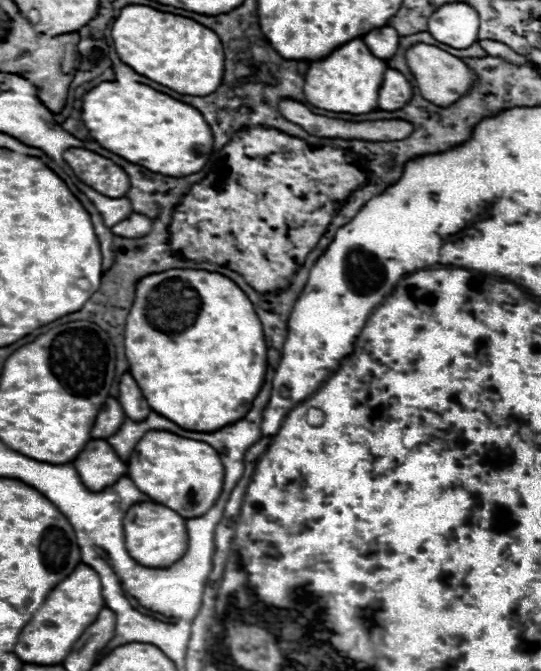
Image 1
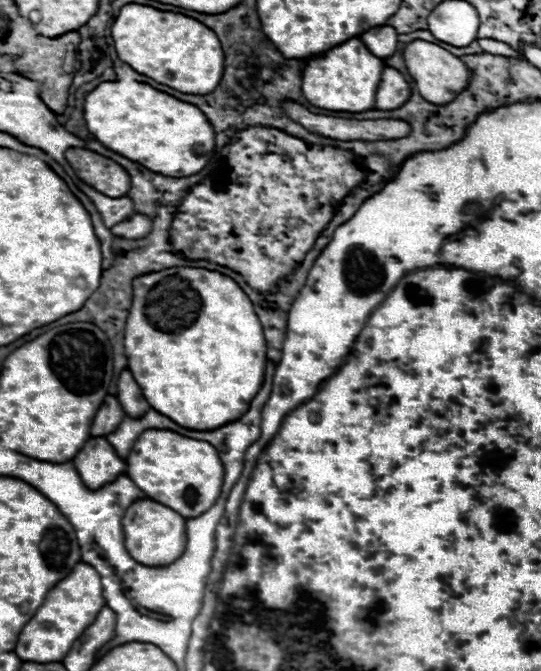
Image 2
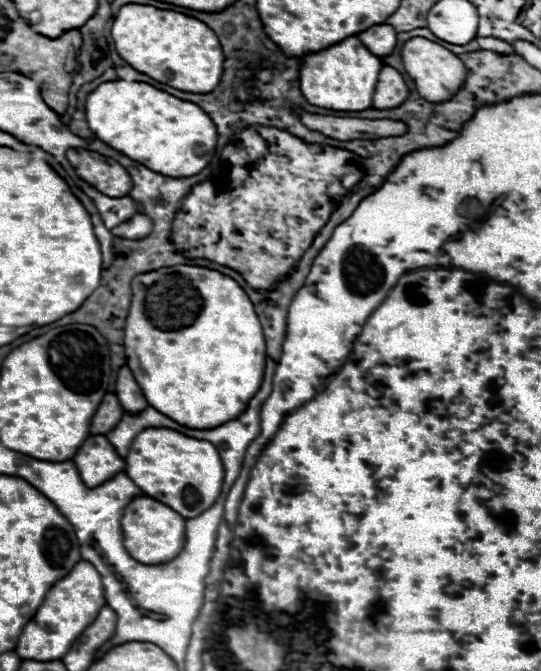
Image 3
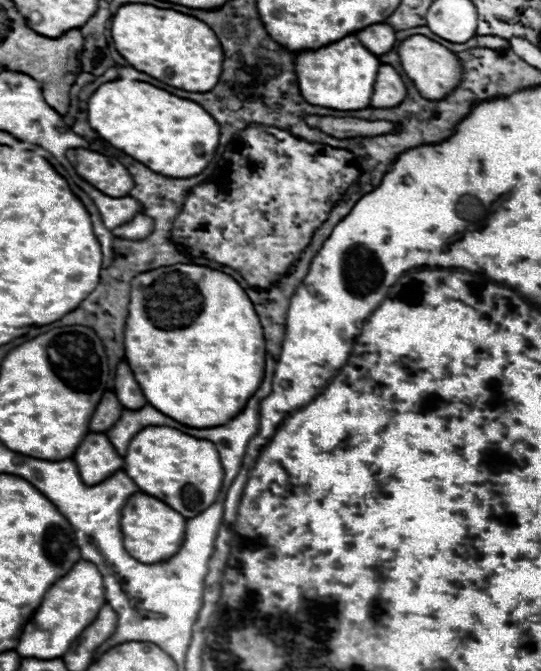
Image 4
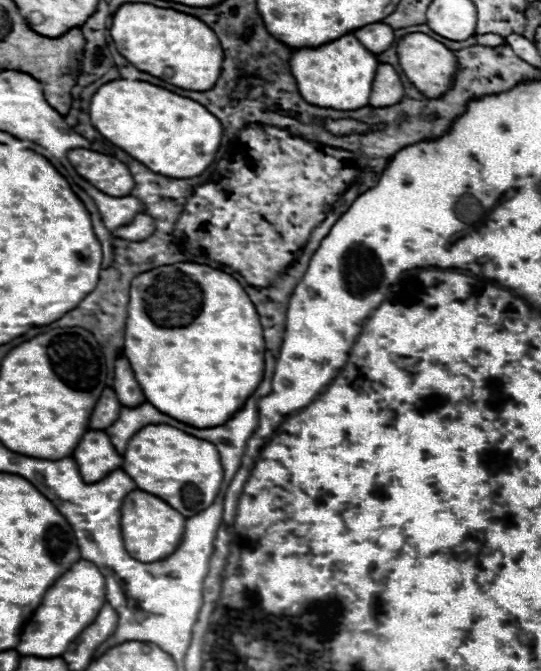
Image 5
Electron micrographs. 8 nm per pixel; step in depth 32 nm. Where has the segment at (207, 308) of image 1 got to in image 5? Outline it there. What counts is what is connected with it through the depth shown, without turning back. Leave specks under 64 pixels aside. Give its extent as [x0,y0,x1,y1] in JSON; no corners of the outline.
[124,262,264,426]

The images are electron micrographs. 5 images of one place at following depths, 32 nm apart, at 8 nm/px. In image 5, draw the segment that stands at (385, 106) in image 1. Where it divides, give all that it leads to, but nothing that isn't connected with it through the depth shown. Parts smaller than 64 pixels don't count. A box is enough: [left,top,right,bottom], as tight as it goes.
[370,64,404,106]

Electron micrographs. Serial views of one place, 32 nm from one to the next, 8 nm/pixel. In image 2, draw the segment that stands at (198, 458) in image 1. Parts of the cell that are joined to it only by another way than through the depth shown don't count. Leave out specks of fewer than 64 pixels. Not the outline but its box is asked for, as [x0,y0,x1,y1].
[126,430,224,518]

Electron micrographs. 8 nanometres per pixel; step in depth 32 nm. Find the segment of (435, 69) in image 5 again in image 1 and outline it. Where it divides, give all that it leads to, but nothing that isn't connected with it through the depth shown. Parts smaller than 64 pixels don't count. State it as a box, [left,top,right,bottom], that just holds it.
[406,42,476,106]

